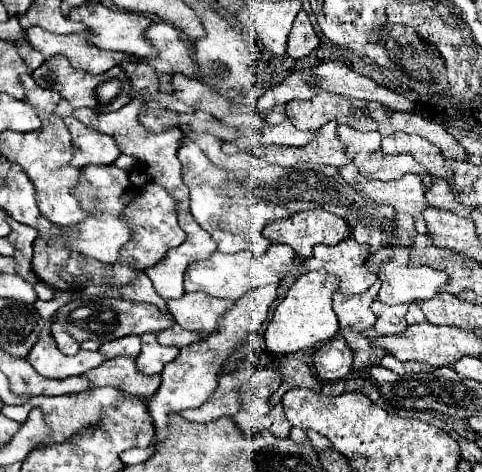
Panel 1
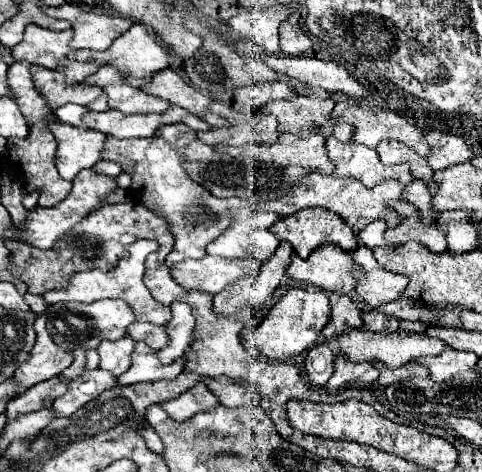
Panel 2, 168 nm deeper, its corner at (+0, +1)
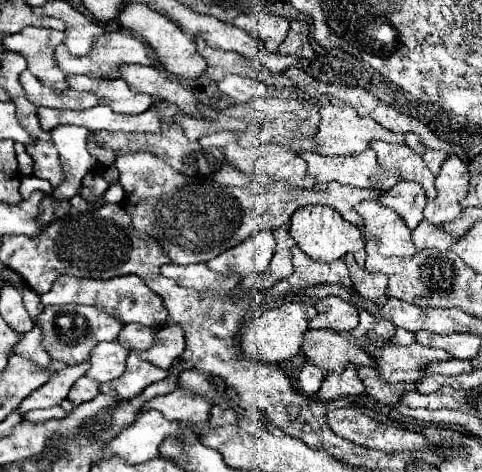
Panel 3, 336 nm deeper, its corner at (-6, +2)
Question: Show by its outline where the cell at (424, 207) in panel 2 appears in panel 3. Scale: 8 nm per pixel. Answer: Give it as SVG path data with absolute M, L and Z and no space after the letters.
M400 181L392 189L384 191L382 197L378 197L378 201L382 205L398 211L398 215L404 219L404 223L410 229L416 229L418 223L424 219L422 211L426 207L426 195L424 195L420 183Z

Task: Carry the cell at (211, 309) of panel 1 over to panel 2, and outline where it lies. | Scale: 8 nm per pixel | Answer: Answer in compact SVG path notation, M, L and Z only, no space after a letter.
M176 302L170 306L172 308L172 320L166 324L166 334L170 338L168 346L158 350L158 358L162 364L172 364L174 360L182 358L190 346L192 332L194 332L194 316L188 304Z

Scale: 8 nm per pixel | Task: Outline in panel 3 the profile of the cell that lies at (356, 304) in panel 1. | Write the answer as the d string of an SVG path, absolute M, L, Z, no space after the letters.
M326 297L316 301L318 317L310 321L310 329L334 329L334 331L352 331L358 325L358 309L342 301L340 297Z

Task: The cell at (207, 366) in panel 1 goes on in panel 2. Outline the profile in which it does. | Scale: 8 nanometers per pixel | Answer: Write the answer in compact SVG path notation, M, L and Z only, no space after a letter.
M280 240L278 250L260 266L260 274L256 278L242 278L214 296L214 310L228 316L244 304L250 304L254 308L262 306L280 286L280 280L290 264L290 256L292 246L288 244L288 240Z

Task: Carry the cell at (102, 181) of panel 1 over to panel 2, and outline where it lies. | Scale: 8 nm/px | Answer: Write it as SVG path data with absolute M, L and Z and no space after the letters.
M80 170L72 182L72 190L70 194L56 206L50 206L50 208L42 208L42 206L36 206L32 210L28 210L28 216L26 216L26 222L22 224L22 228L8 228L4 232L4 238L8 240L18 240L18 242L26 242L30 246L36 246L36 248L52 248L54 242L58 240L58 236L66 234L72 230L74 224L78 224L84 216L88 216L92 210L100 208L102 206L102 198L108 196L112 190L116 188L116 182L108 176L102 176L102 174L94 174L88 170Z

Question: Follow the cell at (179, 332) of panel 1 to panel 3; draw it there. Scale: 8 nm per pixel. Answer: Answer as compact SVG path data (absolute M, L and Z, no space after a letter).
M124 325L122 333L118 335L120 343L126 345L128 349L140 349L146 351L154 345L154 335L156 331L150 327L142 327L142 325Z

